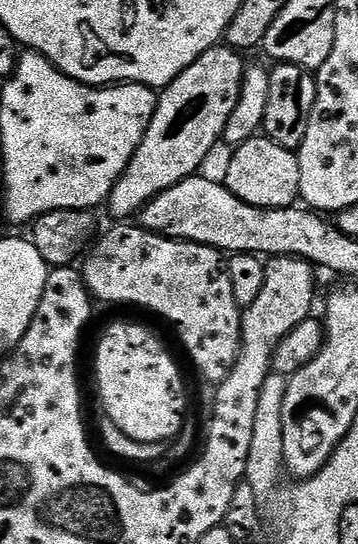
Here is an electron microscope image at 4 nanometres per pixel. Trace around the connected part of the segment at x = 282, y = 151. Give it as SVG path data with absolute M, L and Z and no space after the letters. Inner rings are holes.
M266 134L255 136L234 149L227 164L227 188L241 202L258 208L290 208L299 200L301 170L298 155L292 149L273 142Z

